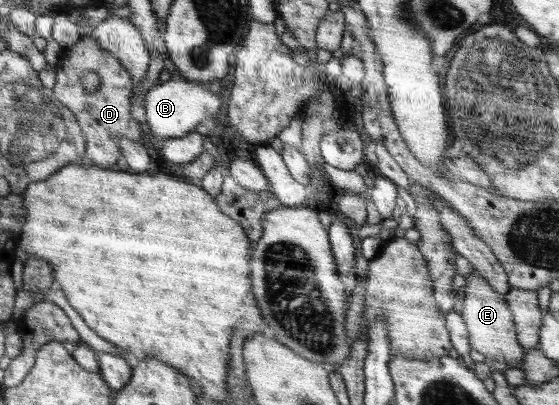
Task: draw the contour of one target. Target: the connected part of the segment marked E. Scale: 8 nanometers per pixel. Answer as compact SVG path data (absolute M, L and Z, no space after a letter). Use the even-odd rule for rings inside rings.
M476 271L461 277L458 285L464 288L464 302L458 310L465 321L471 349L479 351L491 360L496 359L506 365L516 365L523 359L526 350L518 343L513 315L505 296L494 291L488 281Z

